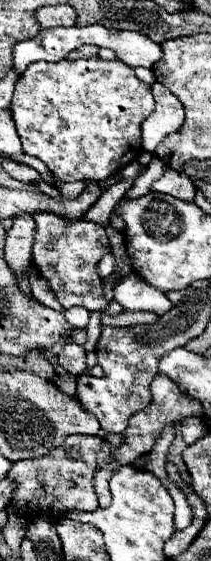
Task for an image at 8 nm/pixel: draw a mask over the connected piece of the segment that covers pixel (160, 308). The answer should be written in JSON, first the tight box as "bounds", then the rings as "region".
{"bounds":[115,274,173,316],"region":[[[131,274],[123,282],[115,286],[115,300],[125,308],[125,310],[147,310],[157,316],[167,314],[173,304],[167,300],[167,296],[149,286],[141,276]]]}

